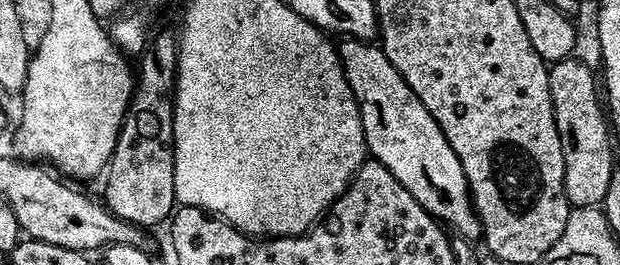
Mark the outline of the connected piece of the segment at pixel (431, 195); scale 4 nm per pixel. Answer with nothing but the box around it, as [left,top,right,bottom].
[339,38,482,240]

